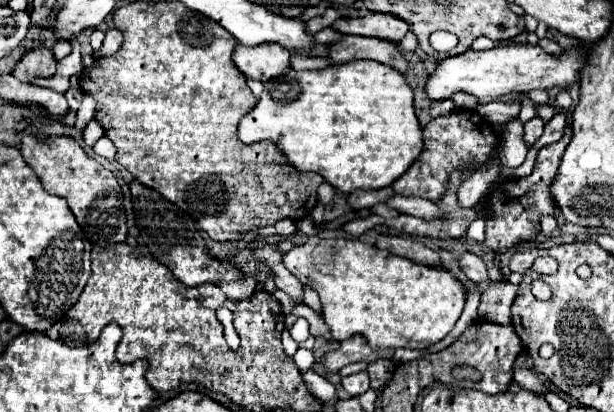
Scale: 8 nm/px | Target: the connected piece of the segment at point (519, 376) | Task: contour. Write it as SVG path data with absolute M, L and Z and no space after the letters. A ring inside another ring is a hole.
M519 353L515 365L513 365L513 379L521 385L521 389L527 389L527 391L533 391L533 393L543 393L547 391L549 387L531 371L525 367L525 353Z

